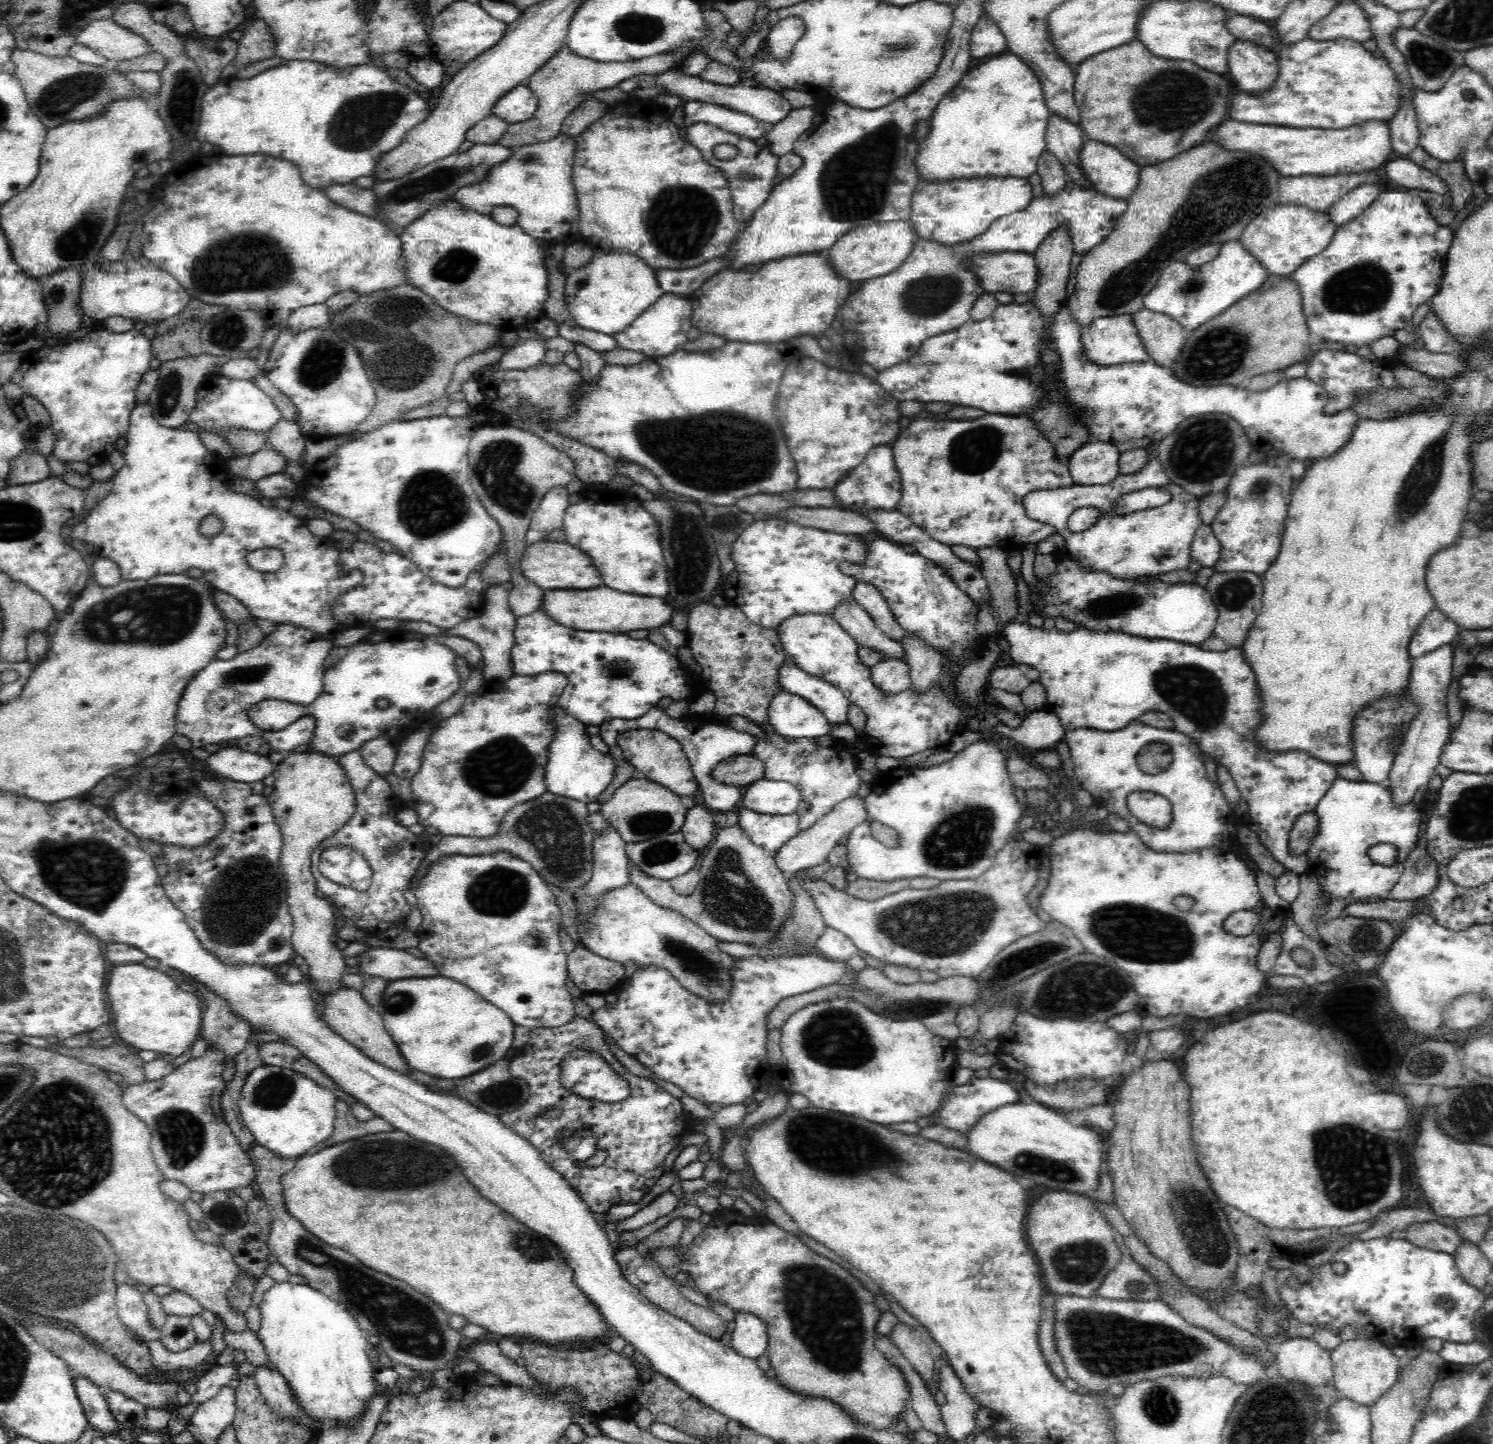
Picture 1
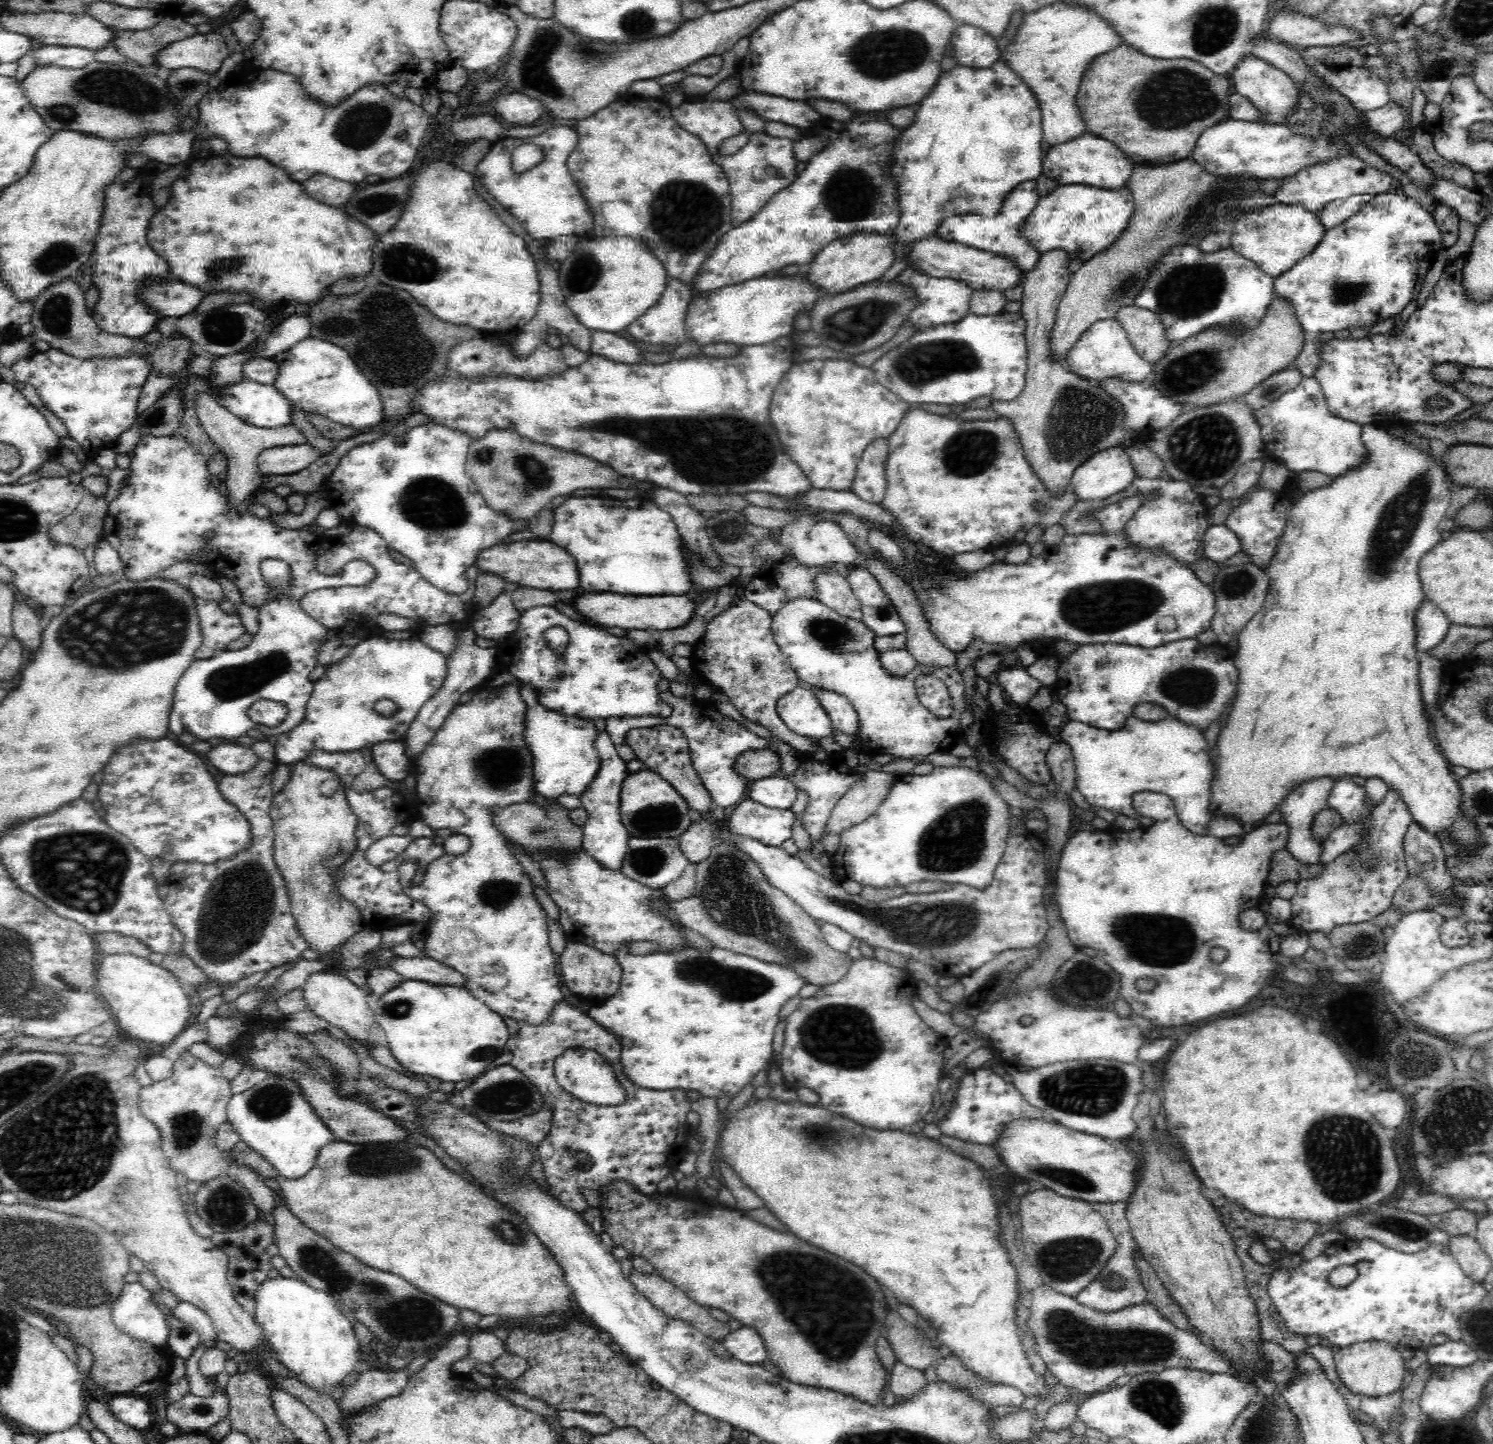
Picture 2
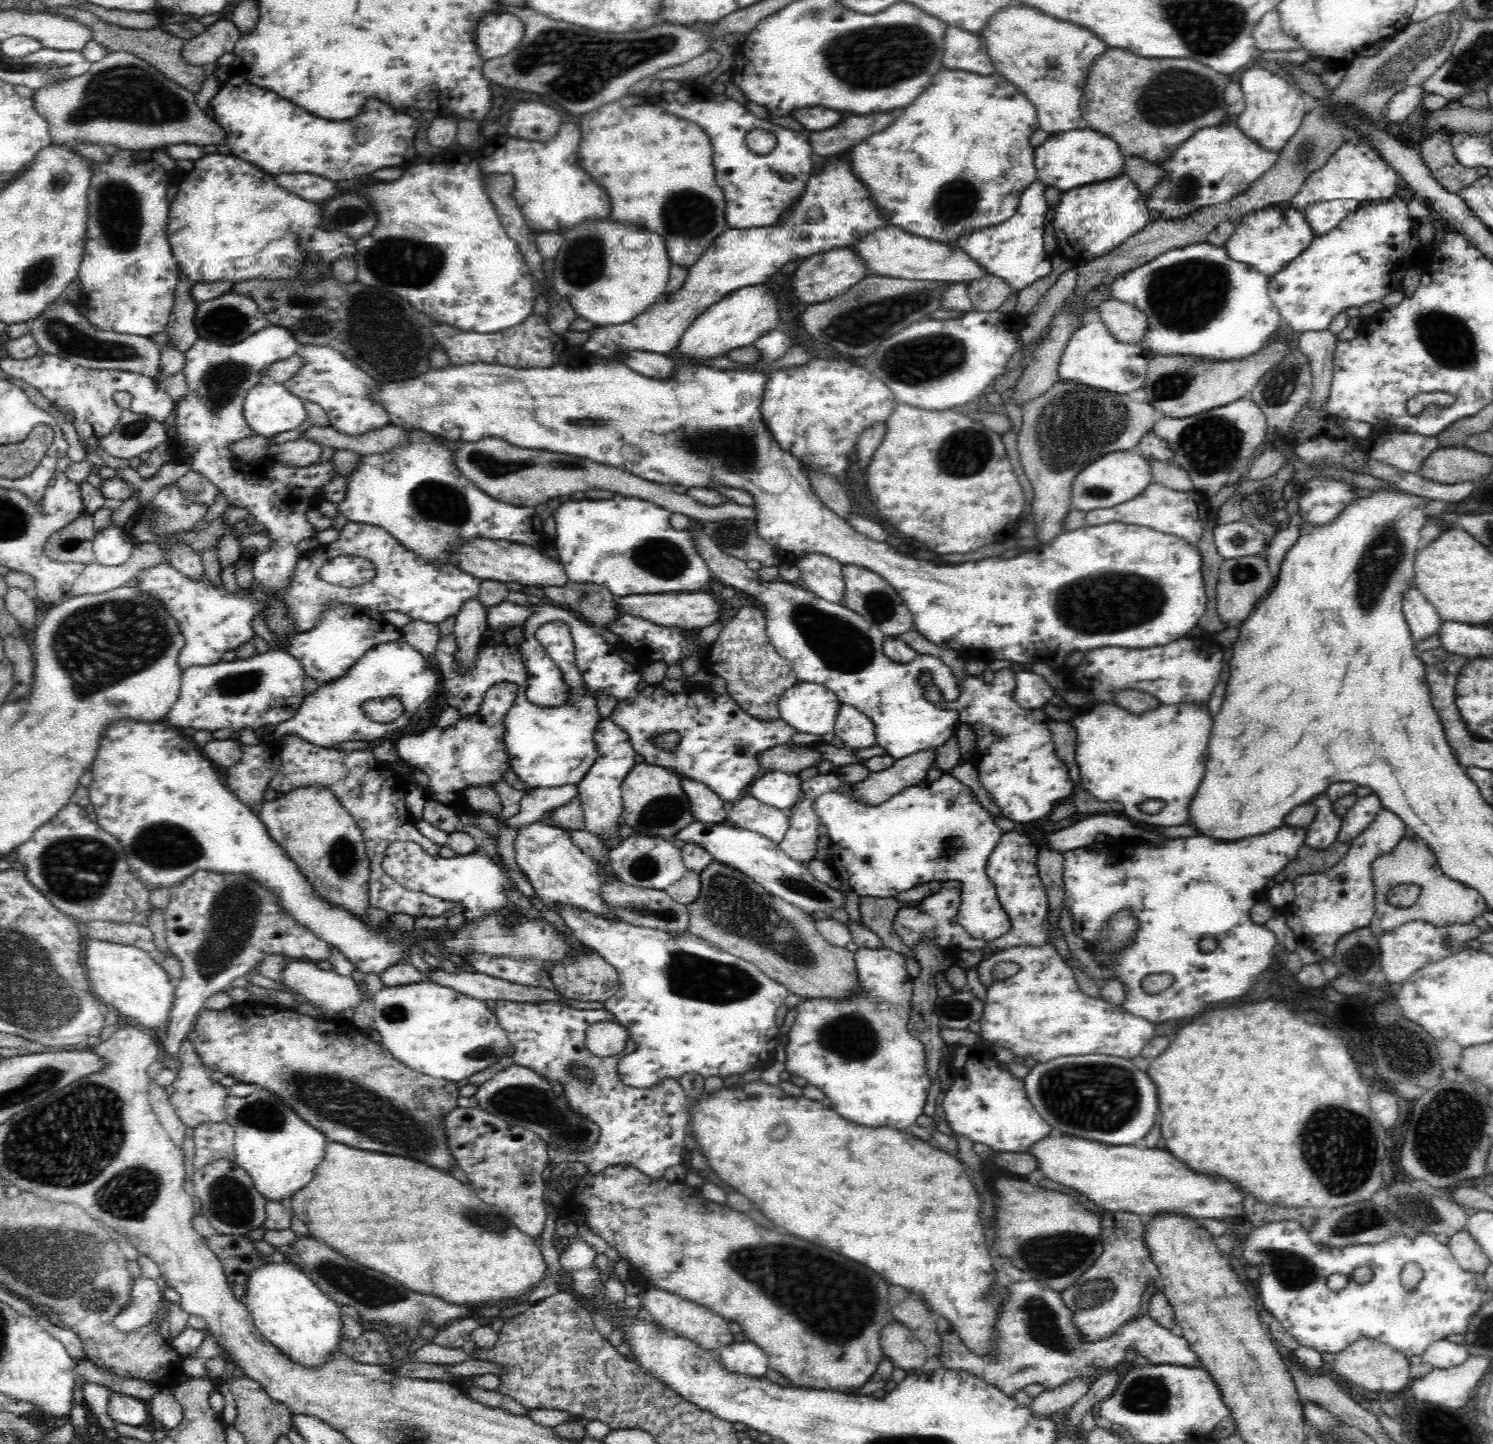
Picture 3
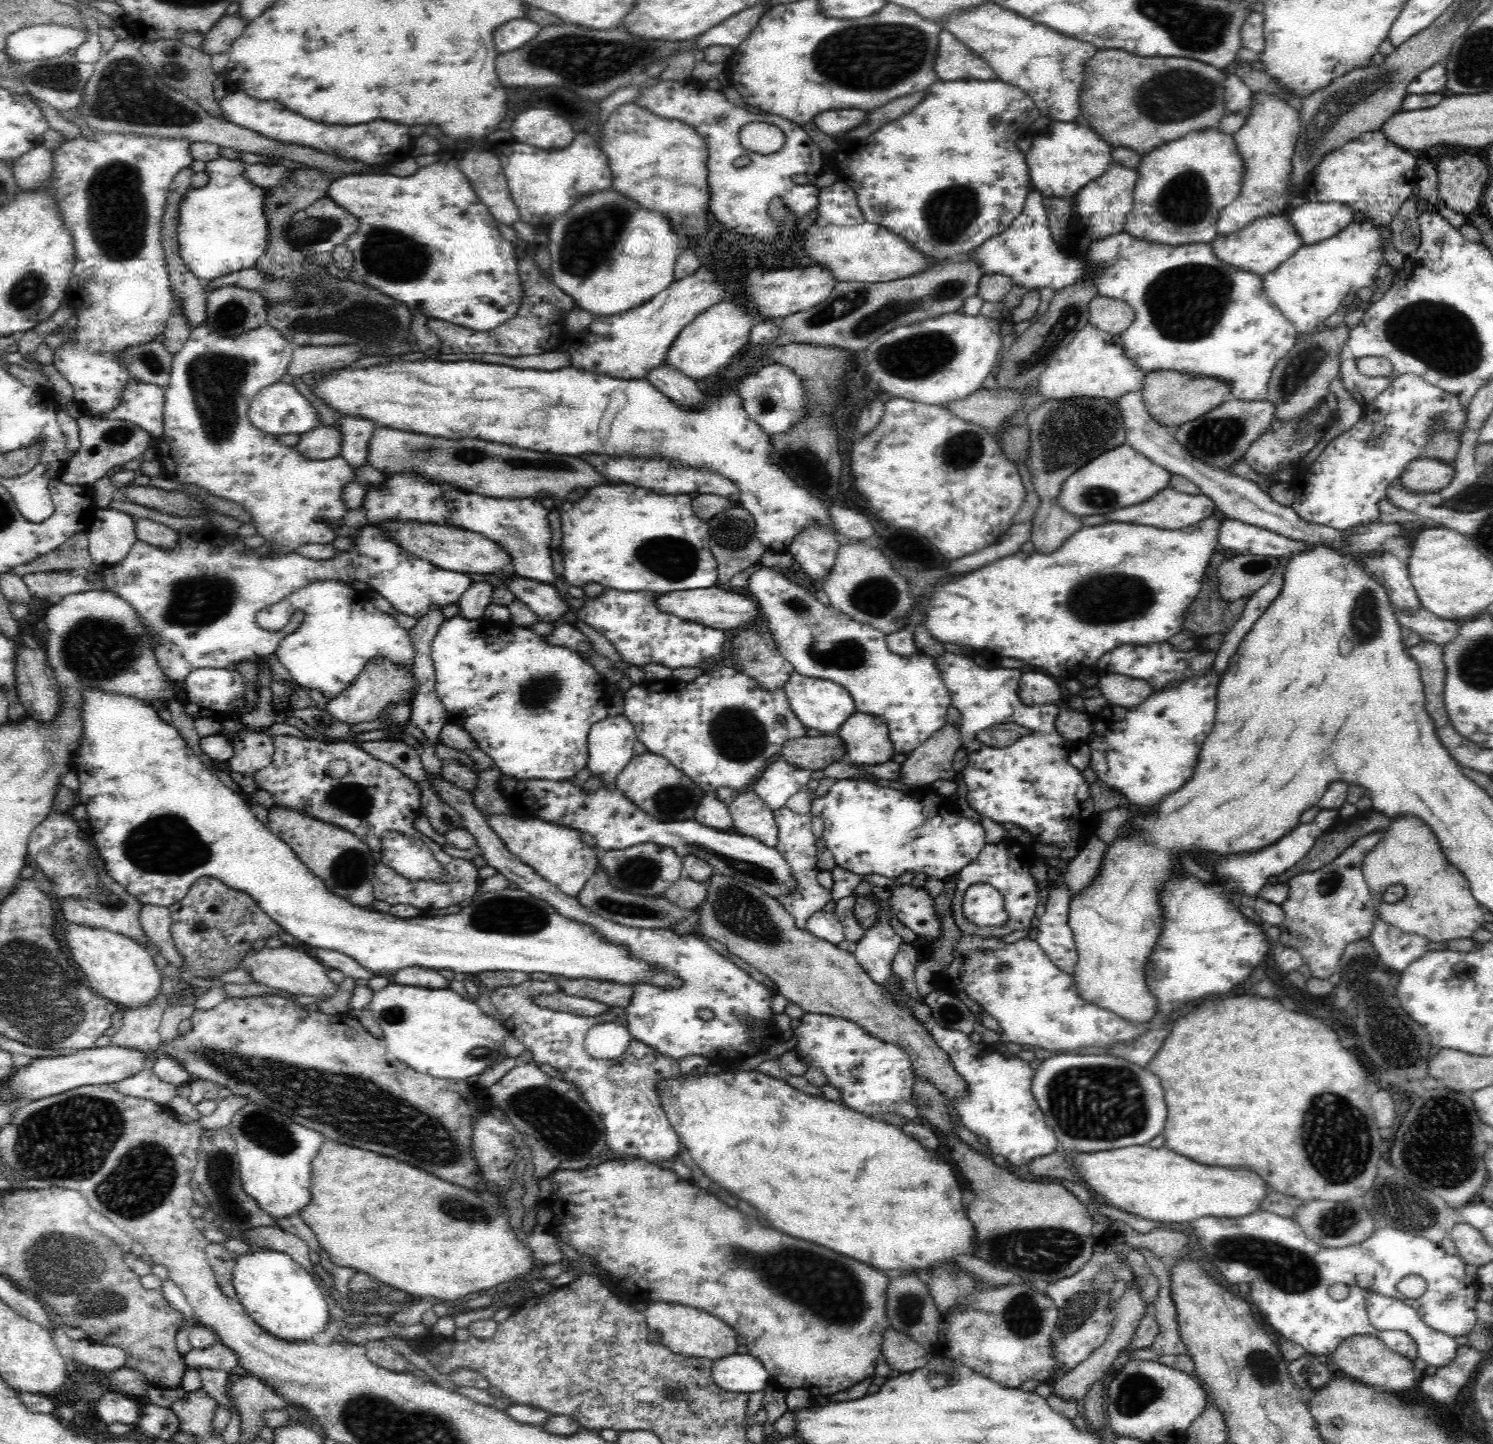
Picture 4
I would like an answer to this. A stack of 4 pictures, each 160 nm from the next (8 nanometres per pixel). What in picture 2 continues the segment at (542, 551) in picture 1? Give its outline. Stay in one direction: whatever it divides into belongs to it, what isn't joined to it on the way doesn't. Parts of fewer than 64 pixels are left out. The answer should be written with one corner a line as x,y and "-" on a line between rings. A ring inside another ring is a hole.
524,540
513,544
498,544
494,548
484,549
477,556
474,565
481,573
492,573
502,577
510,583
519,584
528,588
558,591
580,589
580,573
574,556
564,548
556,546
552,542
540,540

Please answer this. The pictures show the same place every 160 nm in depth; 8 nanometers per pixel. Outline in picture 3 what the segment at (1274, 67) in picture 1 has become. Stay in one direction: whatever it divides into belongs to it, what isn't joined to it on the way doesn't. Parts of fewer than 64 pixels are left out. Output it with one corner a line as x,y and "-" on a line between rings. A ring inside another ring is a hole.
1253,67
1246,70
1239,78
1245,98
1245,109
1238,116
1238,129
1259,146
1275,152
1282,151
1294,132
1302,125
1303,117
1308,112
1309,100
1298,89
1290,86
1280,74
1263,68

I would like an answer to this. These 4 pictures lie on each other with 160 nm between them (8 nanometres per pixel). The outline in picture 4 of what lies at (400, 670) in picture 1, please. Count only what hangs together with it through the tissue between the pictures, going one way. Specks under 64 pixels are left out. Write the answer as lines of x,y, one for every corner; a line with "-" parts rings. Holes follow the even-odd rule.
383,656
372,658
367,664
364,664
364,672
360,673
355,682
348,686
347,690
341,691
336,698
326,700
326,712
330,713
340,720
346,722
350,727
358,724
360,721
371,721
380,715
383,715
385,706
403,699
411,690
418,690
420,681
408,677
404,671
398,671
391,660
384,659

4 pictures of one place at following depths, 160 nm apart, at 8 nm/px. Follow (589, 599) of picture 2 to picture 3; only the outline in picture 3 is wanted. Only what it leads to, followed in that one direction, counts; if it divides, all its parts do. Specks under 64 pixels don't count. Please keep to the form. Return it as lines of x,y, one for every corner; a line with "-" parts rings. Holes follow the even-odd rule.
676,592
676,594
658,594
658,595
629,595
616,597
615,602
621,612
627,612
631,616
648,619
657,625
666,625
666,627
697,628
702,629
714,620
722,616
722,604
714,602
710,594
702,592

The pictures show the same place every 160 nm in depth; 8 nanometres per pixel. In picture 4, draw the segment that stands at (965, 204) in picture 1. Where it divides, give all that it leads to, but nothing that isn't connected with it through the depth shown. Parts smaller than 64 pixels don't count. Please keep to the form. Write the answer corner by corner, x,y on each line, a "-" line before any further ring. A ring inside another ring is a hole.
1032,187
1022,212
1012,220
1012,224
1004,232
990,236
980,247
974,248
968,260
974,261
982,274
1000,273
1012,279
1013,285
1026,290
1052,288
1060,291
1075,284
1076,280
1082,280
1082,272
1086,274
1086,267
1076,257
1076,250
1053,244
1050,238
1044,199
1044,195

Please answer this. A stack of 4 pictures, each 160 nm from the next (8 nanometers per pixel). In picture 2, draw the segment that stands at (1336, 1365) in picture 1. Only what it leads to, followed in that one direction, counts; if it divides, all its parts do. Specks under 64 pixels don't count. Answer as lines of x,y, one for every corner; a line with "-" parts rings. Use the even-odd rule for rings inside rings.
1384,1341
1354,1343
1346,1348
1340,1348
1333,1356
1336,1372
1343,1386
1353,1394
1370,1398
1392,1394
1400,1388
1406,1372
1407,1361
1390,1343

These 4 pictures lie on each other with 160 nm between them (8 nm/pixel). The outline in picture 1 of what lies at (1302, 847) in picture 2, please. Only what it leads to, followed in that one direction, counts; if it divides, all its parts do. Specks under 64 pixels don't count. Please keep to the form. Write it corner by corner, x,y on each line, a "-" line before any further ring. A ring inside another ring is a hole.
1008,620
1002,632
1010,643
1012,660
1028,664
1040,673
1038,682
1046,691
1047,709
1058,716
1066,731
1091,728
1112,732
1128,726
1148,711
1166,713
1176,728
1180,728
1180,733
1188,735
1202,752
1227,768
1248,806
1250,820
1246,826
1258,837
1260,844
1287,870
1306,873
1308,858
1292,856
1288,852
1288,836
1298,816
1315,810
1318,800
1337,777
1336,769
1331,764
1320,764
1320,760
1304,760
1300,752
1292,752
1292,756
1276,756
1276,760
1264,760
1264,756
1244,740
1244,736
1248,736
1248,728
1256,724
1256,716
1252,716
1252,708
1256,708
1256,700
1252,700
1252,696
1256,696
1256,692
1252,692
1252,684
1256,682
1252,680
1252,672
1248,672
1241,647
1210,651
1193,644
1148,639
1127,632
1103,632
1089,628
1074,628
1066,632
1055,626
1042,630
1017,620

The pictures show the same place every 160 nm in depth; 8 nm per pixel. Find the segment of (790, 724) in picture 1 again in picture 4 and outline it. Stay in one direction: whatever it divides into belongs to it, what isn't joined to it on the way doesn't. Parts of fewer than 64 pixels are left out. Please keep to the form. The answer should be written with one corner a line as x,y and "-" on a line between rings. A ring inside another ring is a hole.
794,672
783,691
788,699
787,707
792,709
792,713
807,729
814,728
825,734
835,734
840,724
855,712
850,693
832,680
808,678

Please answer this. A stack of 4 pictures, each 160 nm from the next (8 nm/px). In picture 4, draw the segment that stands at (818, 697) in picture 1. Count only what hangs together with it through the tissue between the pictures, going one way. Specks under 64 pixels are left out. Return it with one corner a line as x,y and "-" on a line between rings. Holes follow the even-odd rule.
852,712
836,734
842,739
848,762
868,766
891,760
892,743
887,724
880,716

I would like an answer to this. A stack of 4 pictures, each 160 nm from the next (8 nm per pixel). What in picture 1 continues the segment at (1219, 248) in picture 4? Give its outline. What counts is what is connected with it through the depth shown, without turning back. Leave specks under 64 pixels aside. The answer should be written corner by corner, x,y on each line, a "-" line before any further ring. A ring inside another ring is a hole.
1278,204
1254,217
1238,239
1269,274
1291,275
1304,261
1320,254
1332,242
1337,228
1328,212
1316,212
1304,205

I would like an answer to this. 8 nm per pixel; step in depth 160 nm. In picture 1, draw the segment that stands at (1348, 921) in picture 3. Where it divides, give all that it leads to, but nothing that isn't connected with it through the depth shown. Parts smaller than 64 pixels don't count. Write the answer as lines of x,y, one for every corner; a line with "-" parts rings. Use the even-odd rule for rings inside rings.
1451,643
1415,658
1410,664
1410,684
1407,688
1411,692
1411,699
1419,706
1419,713
1411,722
1389,772
1387,785
1392,791
1395,804
1410,802
1416,790
1435,775
1434,770
1439,764
1442,749
1449,739
1450,722
1444,698
1452,681
1453,658
1454,649

